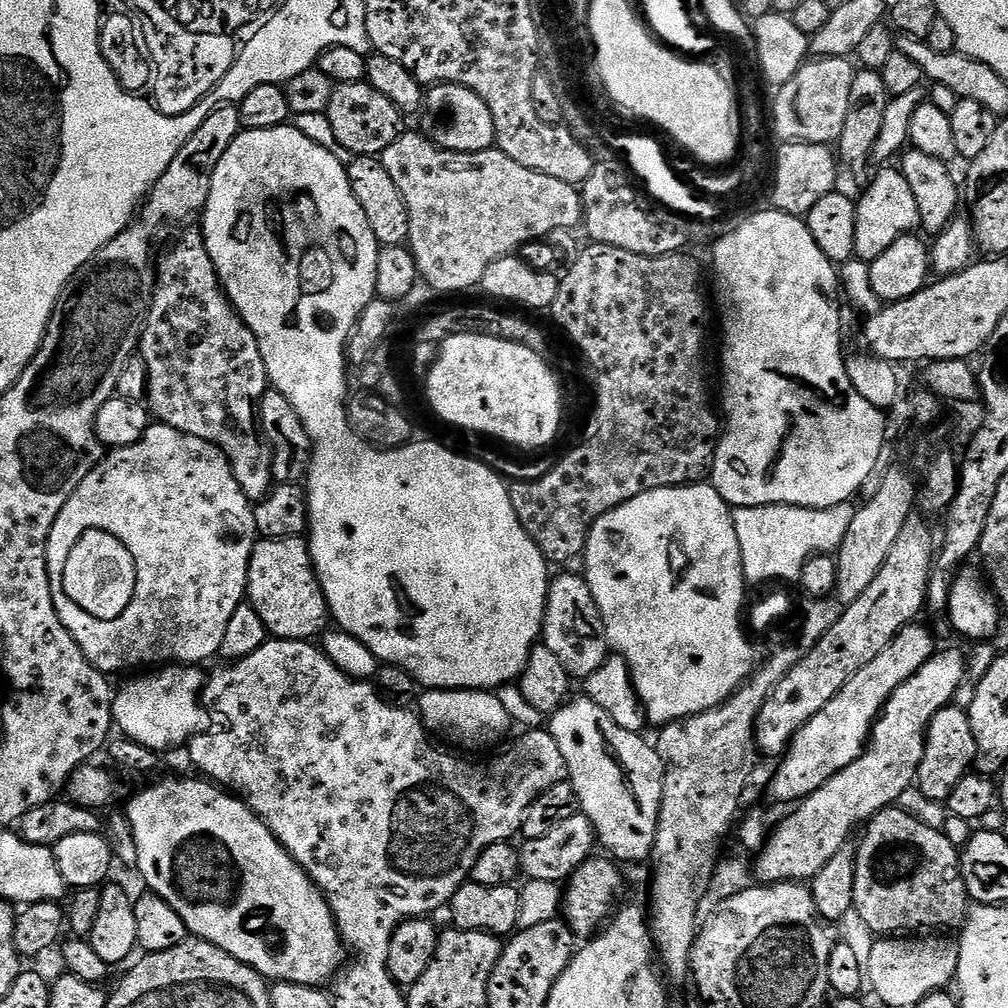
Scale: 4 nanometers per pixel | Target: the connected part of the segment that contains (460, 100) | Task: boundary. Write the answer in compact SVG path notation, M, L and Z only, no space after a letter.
M433 84L425 91L419 113L419 131L432 143L451 152L487 152L495 145L496 131L490 106L466 86Z

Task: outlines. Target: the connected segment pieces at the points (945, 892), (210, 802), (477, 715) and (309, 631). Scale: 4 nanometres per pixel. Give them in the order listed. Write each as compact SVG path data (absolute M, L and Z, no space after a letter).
M898 806L884 808L881 812L876 813L871 820L867 821L864 830L864 837L861 838L860 844L858 843L856 848L856 873L854 874L854 912L855 915L860 915L861 922L870 931L880 932L876 934L884 938L892 938L897 934L924 934L929 930L944 930L940 928L959 929L964 921L968 919L970 901L966 890L966 882L960 876L960 852L958 848L952 845L951 838L943 836L945 833L939 828L931 828L922 822L918 822L918 818L906 814Z
M204 778L196 780L164 780L153 788L144 788L128 804L128 824L132 827L132 840L136 843L136 864L140 867L140 876L148 883L147 887L155 892L186 922L189 933L195 939L205 940L218 946L226 954L238 958L246 966L272 982L281 984L301 984L307 988L320 988L327 985L340 971L346 960L346 949L340 938L340 931L336 928L336 919L332 917L324 896L321 895L316 883L302 871L294 862L294 858L274 838L274 834L263 824L247 804L235 795L221 790L217 785Z
M433 688L419 697L418 715L429 733L437 737L445 736L450 743L461 744L464 748L488 748L496 743L499 745L499 740L507 734L508 726L510 727L510 719L503 709L503 703L492 690Z
M304 536L277 540L257 539L255 546L252 547L248 567L246 600L254 610L258 610L258 618L266 622L269 637L278 640L312 642L330 624L328 603L316 577L316 567L312 564L312 555Z

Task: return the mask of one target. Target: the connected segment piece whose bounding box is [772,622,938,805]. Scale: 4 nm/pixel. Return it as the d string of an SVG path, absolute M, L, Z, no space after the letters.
M920 622L903 628L894 642L890 642L890 646L886 646L886 650L874 658L874 662L862 666L862 670L858 670L858 674L854 674L854 678L850 678L850 682L846 682L846 686L842 686L842 690L838 690L838 694L834 694L834 698L826 702L826 706L822 706L822 710L818 710L818 714L814 714L814 718L802 726L802 730L798 730L798 734L794 734L787 752L777 763L781 764L772 776L773 798L789 805L805 800L814 794L814 790L826 786L826 782L830 782L838 770L846 770L850 762L857 760L868 747L872 725L879 718L890 694L894 694L902 682L913 676L937 648L935 638Z

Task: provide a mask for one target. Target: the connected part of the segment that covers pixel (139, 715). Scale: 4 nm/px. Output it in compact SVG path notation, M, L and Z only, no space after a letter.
M160 666L149 671L149 676L130 681L115 693L112 701L115 727L119 731L121 728L127 739L161 754L167 754L171 748L183 749L208 724L208 713L202 703L206 676L200 671L196 666Z

